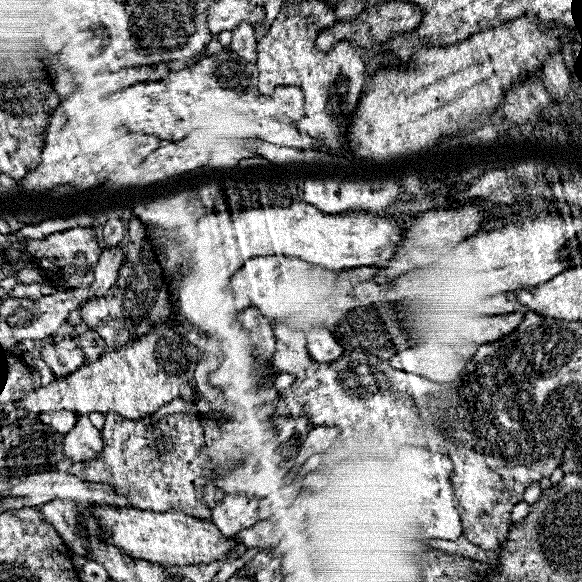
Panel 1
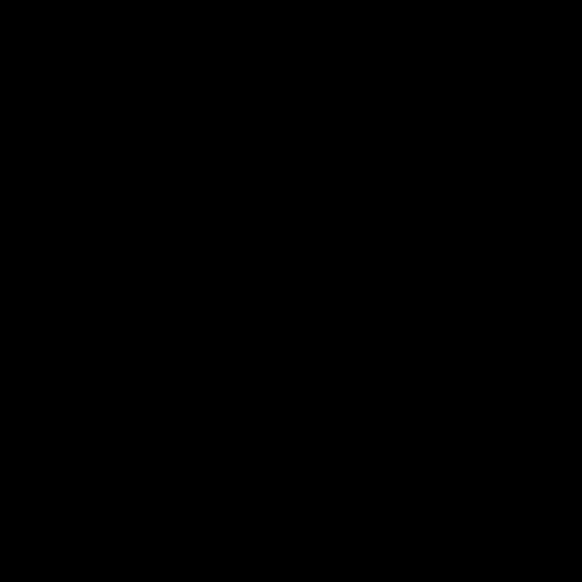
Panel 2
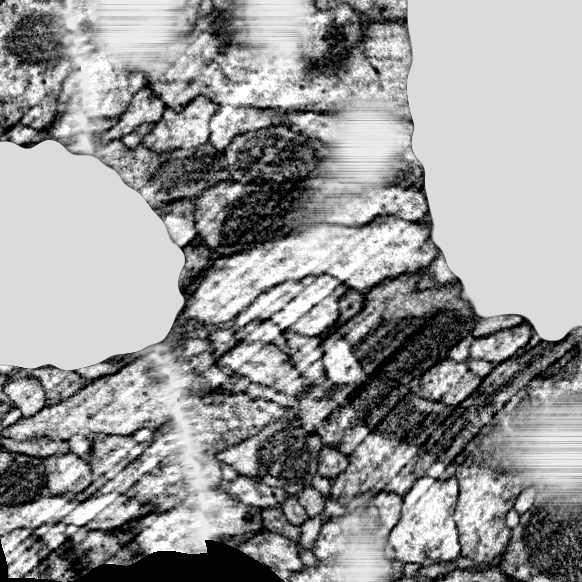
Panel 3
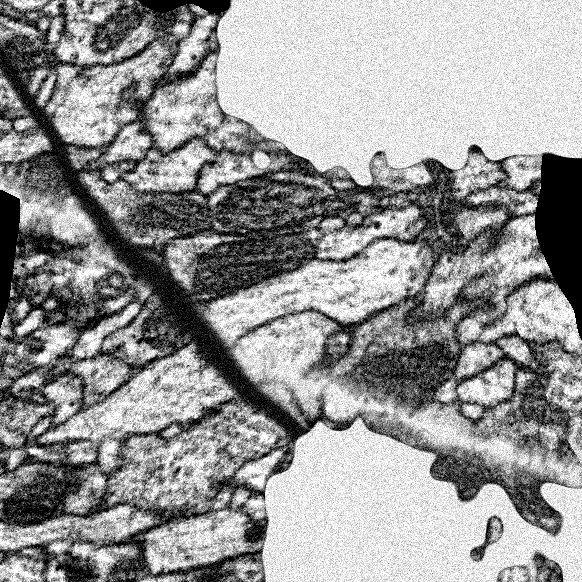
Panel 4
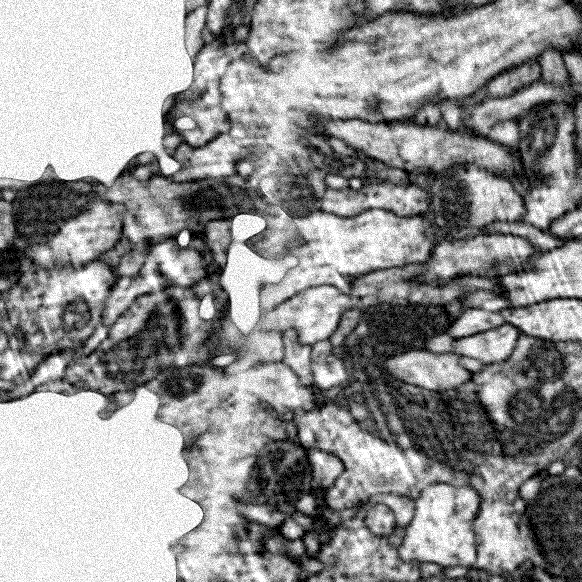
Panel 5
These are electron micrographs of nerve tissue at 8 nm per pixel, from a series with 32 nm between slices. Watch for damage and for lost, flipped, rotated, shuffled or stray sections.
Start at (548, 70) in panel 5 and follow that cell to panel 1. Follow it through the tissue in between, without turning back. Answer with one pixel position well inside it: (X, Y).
(555, 77)

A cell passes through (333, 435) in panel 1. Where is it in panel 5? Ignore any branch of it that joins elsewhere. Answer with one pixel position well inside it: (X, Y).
(326, 467)

